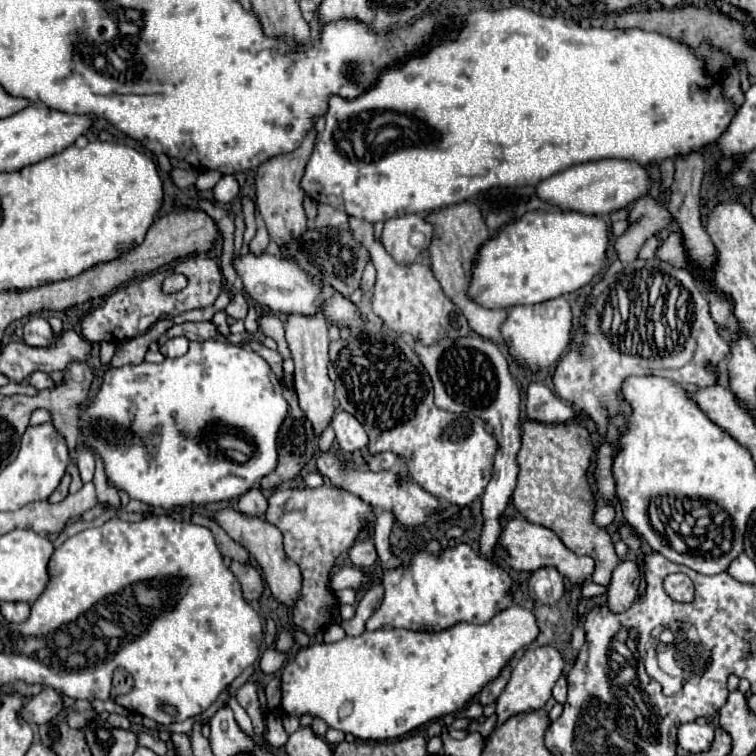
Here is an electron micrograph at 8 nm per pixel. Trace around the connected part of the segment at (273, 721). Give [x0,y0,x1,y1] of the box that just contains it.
[264,715,288,747]

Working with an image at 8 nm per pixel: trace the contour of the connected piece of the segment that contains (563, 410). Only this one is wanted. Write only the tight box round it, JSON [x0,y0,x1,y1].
[526,381,576,423]

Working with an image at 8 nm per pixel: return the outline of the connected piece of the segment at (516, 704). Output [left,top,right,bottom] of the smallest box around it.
[496,647,564,725]

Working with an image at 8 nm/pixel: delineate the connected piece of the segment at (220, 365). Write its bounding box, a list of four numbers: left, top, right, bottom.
[80,339,288,509]

